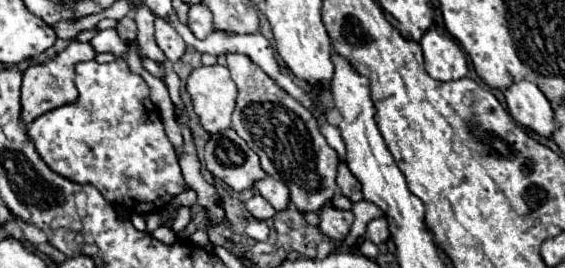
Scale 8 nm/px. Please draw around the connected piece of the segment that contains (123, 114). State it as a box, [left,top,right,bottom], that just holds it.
[28,58,186,216]

